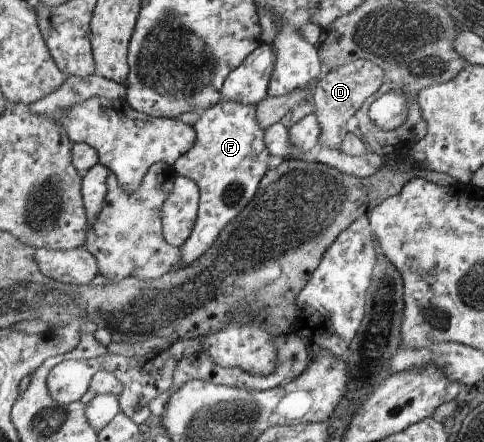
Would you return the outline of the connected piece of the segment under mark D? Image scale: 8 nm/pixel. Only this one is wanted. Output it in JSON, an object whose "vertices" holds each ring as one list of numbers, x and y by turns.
{"vertices":[[358,59,336,70,326,71,312,90,314,114,321,124,320,145,326,149,340,149,345,141,348,120,362,108,370,98,376,97,385,81,385,70,375,62]]}

